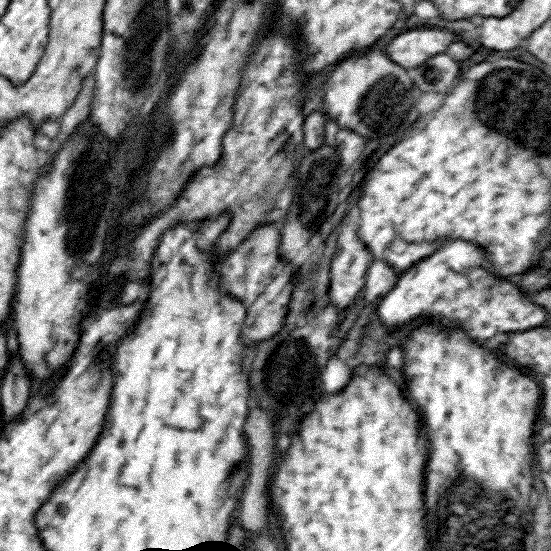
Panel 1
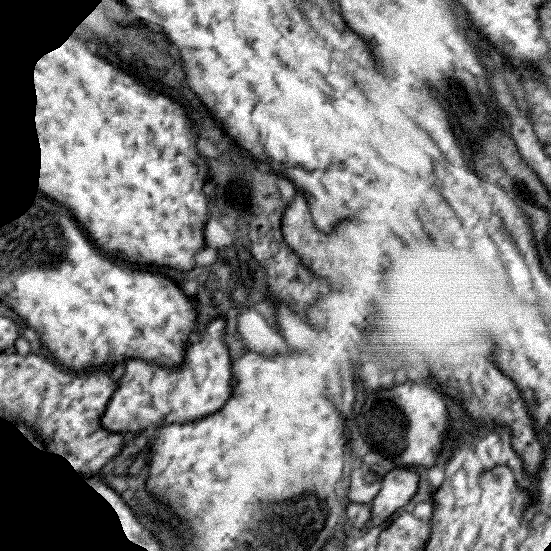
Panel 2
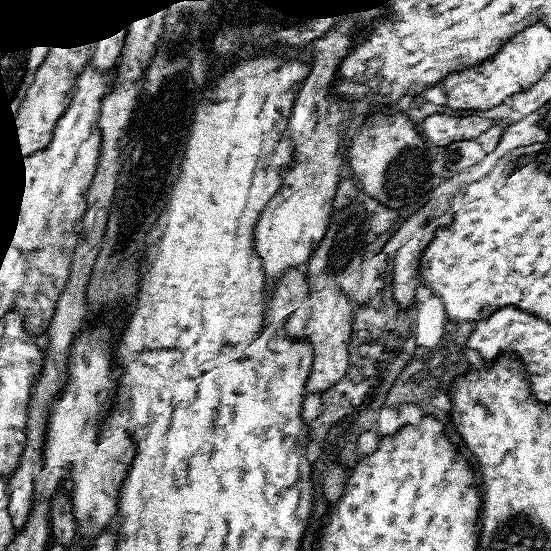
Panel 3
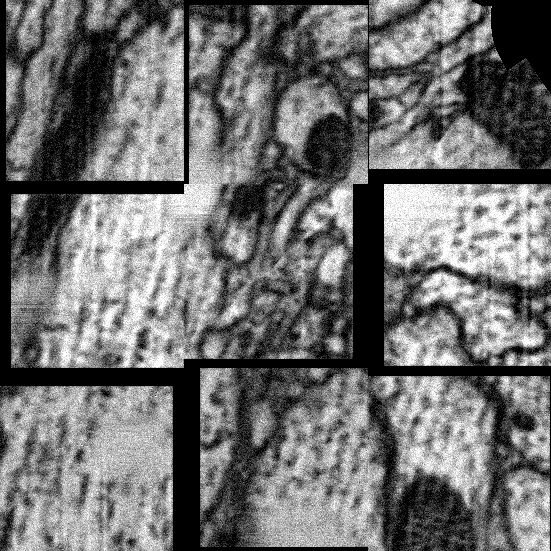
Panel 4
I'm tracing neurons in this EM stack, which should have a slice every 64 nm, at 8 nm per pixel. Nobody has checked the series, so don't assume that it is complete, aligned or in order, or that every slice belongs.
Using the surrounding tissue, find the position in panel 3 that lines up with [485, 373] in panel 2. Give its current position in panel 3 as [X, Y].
[297, 147]

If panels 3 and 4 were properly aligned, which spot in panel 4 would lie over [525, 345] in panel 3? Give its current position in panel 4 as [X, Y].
[457, 306]

